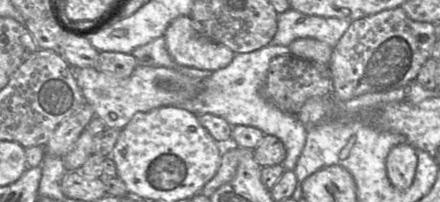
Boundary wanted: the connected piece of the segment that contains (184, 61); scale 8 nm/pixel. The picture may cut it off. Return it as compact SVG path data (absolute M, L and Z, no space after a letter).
M179 16L170 22L163 35L172 59L180 65L216 71L226 67L235 53L226 46L199 35L192 27L189 16Z

